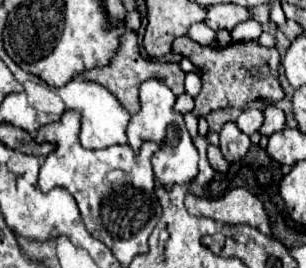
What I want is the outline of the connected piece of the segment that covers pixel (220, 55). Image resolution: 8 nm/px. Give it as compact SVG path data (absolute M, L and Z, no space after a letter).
M177 38L173 44L173 52L183 54L195 66L203 68L207 74L203 80L203 90L195 98L195 116L207 116L213 110L221 108L245 108L253 100L279 102L283 100L283 88L279 84L279 52L277 48L263 48L257 42L239 42L227 48L209 48L193 42L191 38Z

